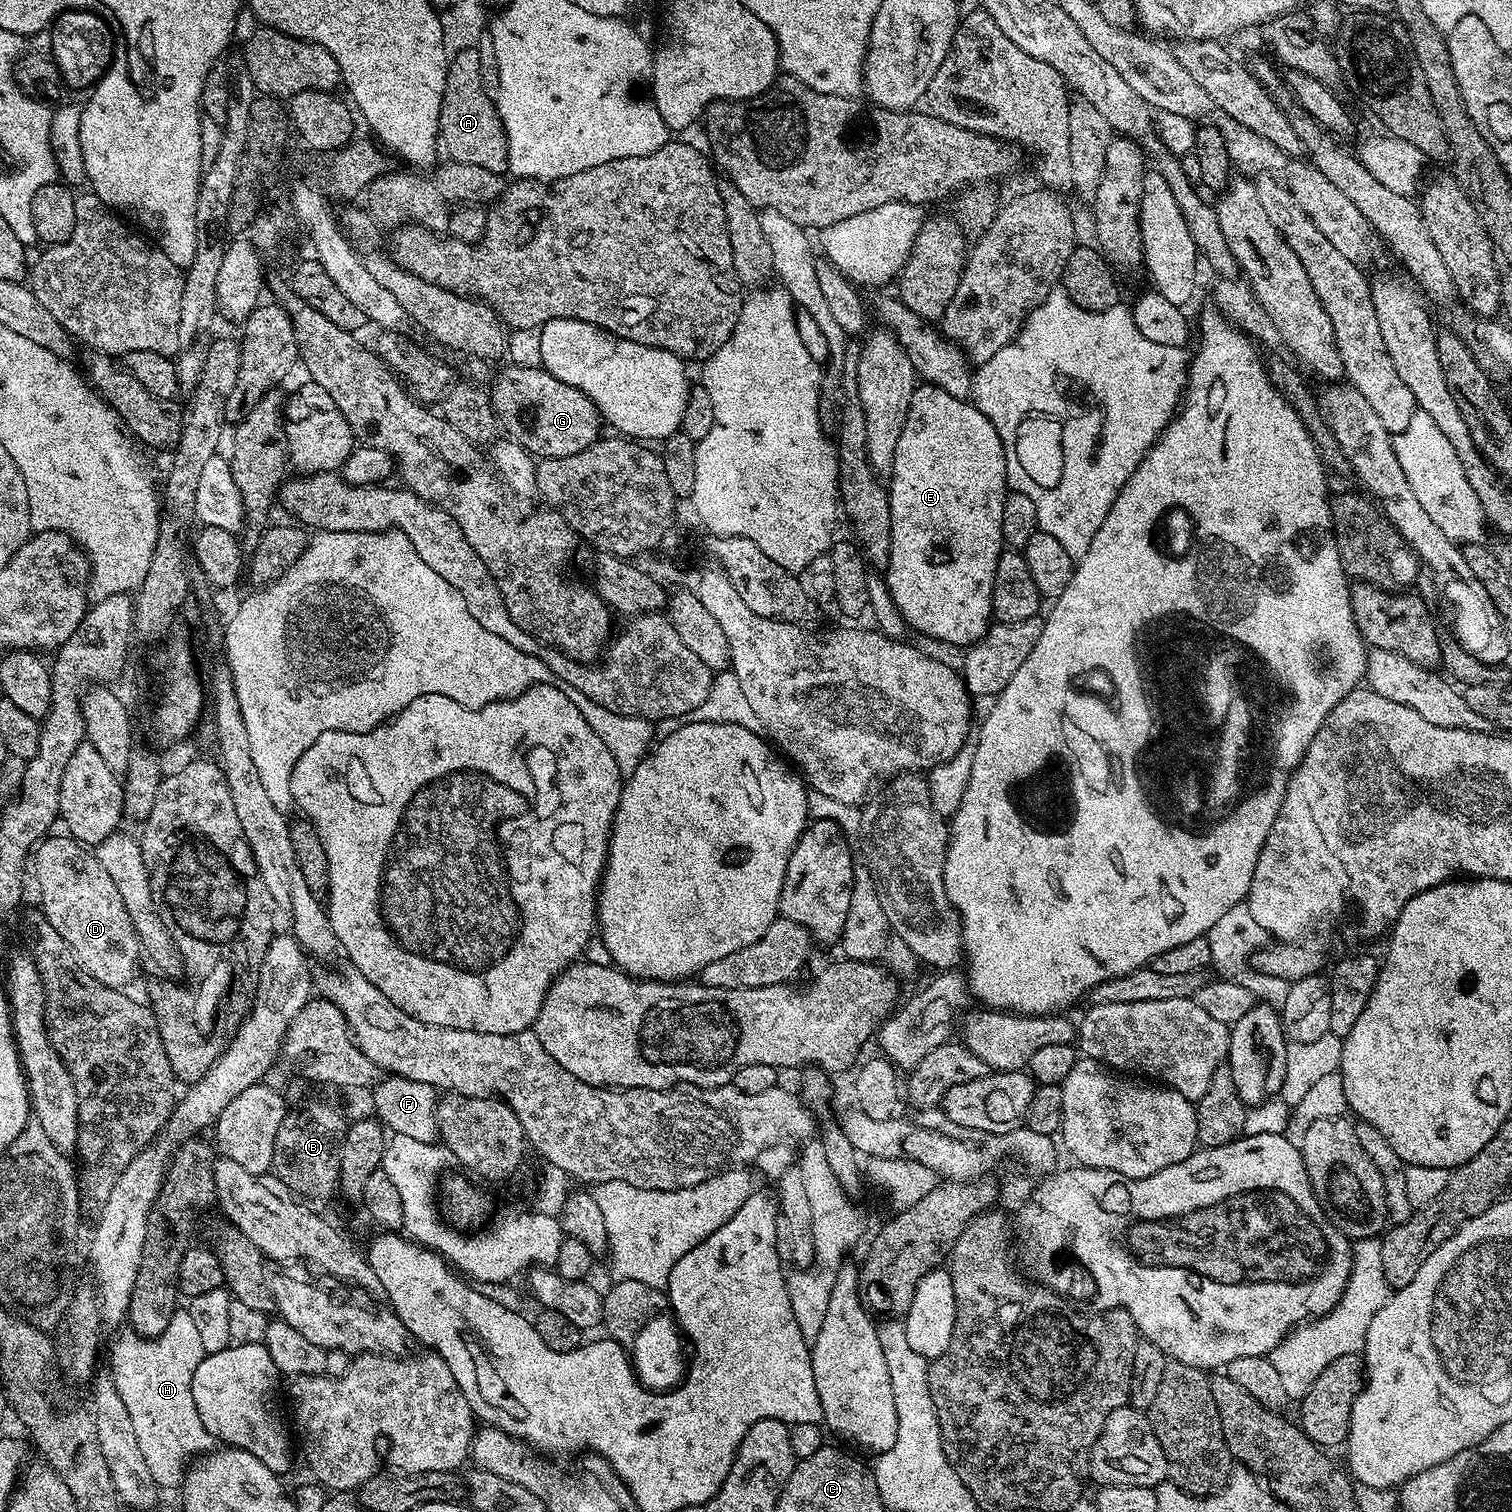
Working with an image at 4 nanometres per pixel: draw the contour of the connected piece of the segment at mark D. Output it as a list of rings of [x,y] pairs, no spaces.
[[[67,834],[49,835],[40,841],[34,849],[34,864],[36,860],[36,884],[40,887],[40,904],[44,917],[70,942],[70,950],[82,962],[82,966],[95,980],[111,988],[127,989],[128,983],[136,976],[136,971],[142,964],[140,940],[136,936],[134,926],[130,922],[130,914],[126,914],[126,902],[122,902],[122,894],[118,894],[110,874],[102,870],[95,855],[85,845],[79,844]]]

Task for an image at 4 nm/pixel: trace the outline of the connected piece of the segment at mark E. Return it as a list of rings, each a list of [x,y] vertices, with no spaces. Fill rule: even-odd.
[[[927,382],[917,387],[910,402],[910,410],[906,414],[906,426],[902,426],[902,438],[898,438],[898,446],[894,454],[894,466],[888,488],[888,501],[890,502],[890,526],[892,527],[892,545],[890,546],[890,562],[886,569],[888,589],[902,614],[905,625],[932,640],[941,640],[944,644],[964,644],[971,646],[979,644],[988,632],[992,614],[992,587],[994,586],[994,574],[998,566],[998,558],[1004,544],[1002,534],[1002,502],[1004,501],[1008,487],[1008,471],[1006,470],[1006,454],[1002,446],[1002,438],[998,438],[998,430],[976,409],[976,405],[968,400],[959,400],[946,390],[936,388]]]

